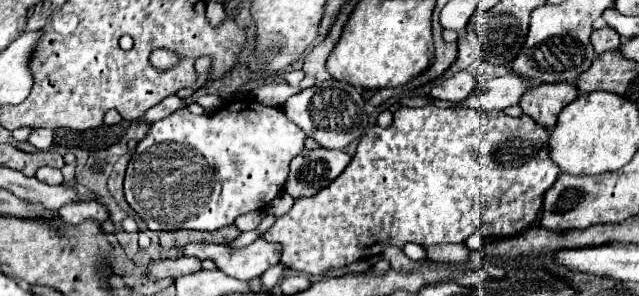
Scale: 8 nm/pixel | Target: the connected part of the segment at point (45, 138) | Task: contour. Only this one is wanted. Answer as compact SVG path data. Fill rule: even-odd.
M34 129L32 135L28 137L28 141L36 147L36 149L50 149L52 141L54 141L54 131L52 129Z

